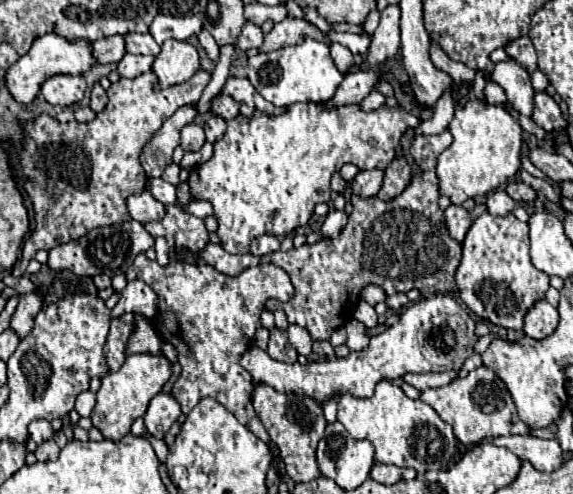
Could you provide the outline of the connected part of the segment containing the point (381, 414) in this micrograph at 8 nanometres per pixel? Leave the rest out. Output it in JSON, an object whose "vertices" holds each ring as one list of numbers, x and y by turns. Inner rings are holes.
{"vertices":[[388,380,376,384,372,398,354,398,344,394,338,400,338,422,352,438,370,440,376,448,376,460,382,464,414,468,416,472,444,470,456,452,456,438,434,408,422,400,406,398,402,388]]}

